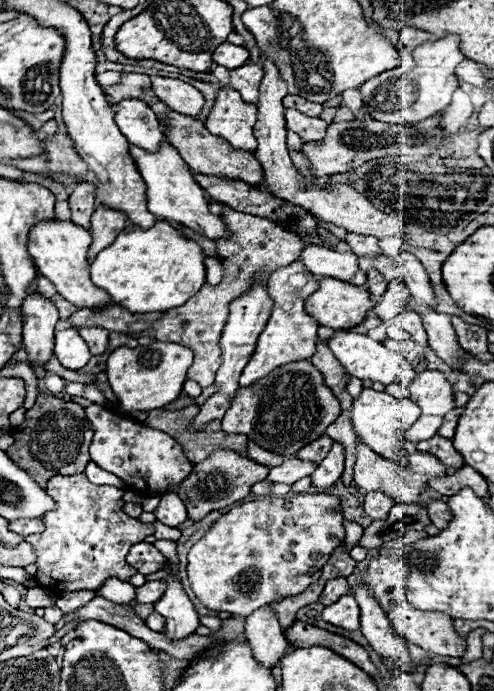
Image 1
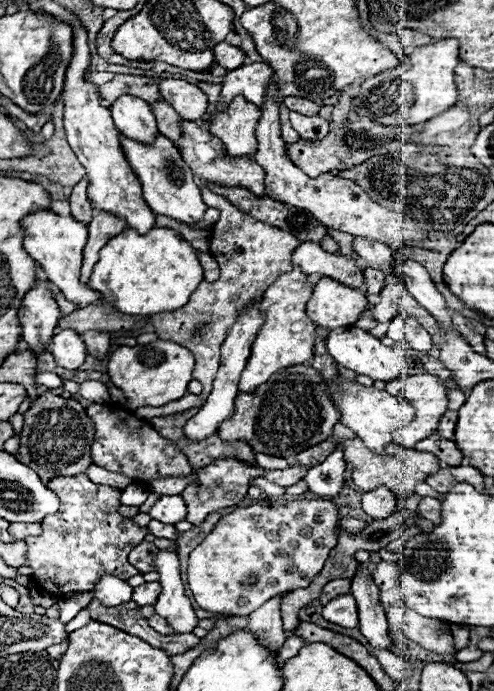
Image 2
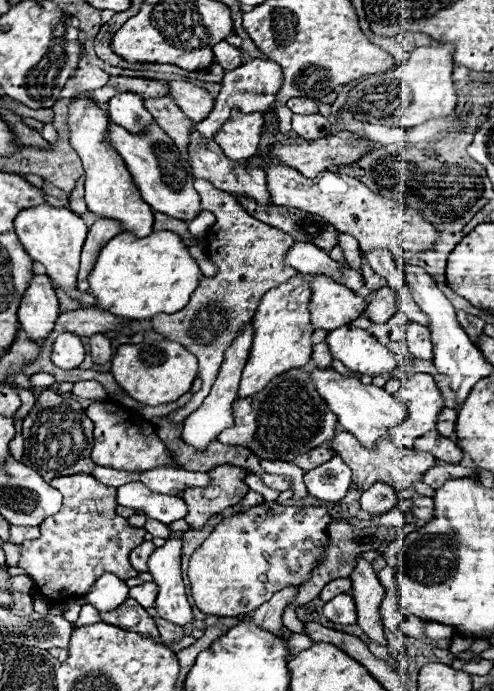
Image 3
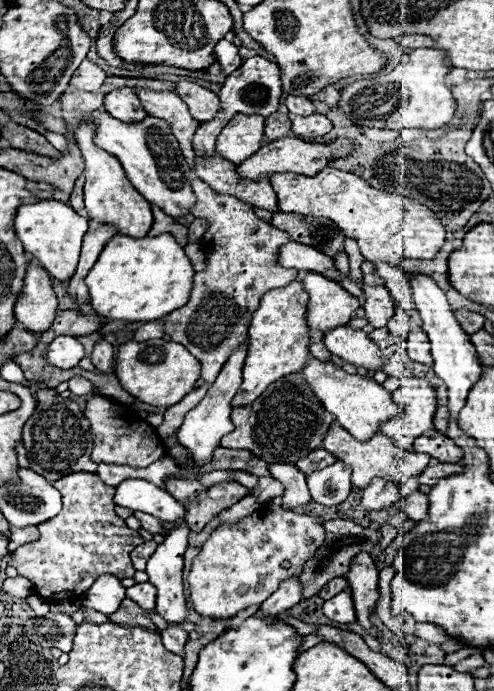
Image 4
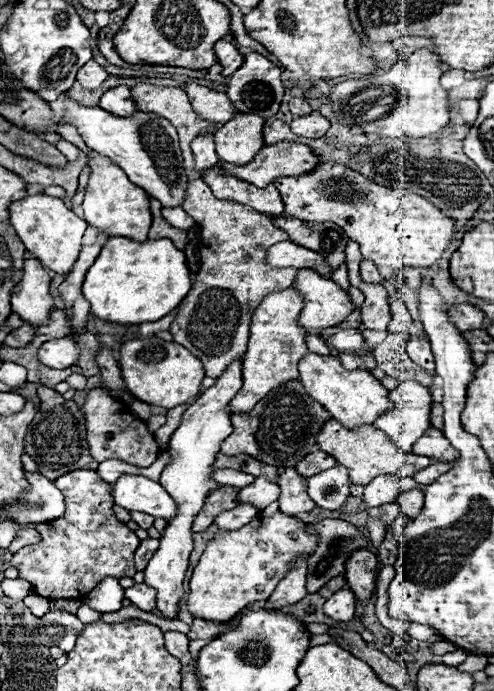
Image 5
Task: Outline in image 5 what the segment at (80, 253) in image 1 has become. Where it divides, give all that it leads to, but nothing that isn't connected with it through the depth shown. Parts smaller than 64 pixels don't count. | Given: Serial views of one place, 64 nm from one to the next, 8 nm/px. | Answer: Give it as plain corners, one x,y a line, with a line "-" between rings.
32,194
22,200
16,200
10,204
10,222
20,240
24,242
26,250
32,252
44,266
48,266
56,274
68,274
72,270
72,264
80,254
82,236
88,224
86,220
78,218
64,204
64,200
48,194

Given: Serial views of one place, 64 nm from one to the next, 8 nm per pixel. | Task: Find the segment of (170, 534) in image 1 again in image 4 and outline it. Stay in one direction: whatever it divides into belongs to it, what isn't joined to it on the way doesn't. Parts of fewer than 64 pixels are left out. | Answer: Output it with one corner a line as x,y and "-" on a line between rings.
134,512
134,516
140,520
140,524
142,524
144,530
148,530
148,532
152,532
152,534
162,532
162,526
160,526
160,522
158,522
156,518
152,518
152,516
144,516
144,512

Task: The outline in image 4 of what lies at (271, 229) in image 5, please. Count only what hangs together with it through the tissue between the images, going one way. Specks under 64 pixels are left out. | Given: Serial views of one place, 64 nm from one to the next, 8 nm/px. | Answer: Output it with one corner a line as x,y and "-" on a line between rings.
200,178
192,180
192,192
196,204
190,208
190,214
208,222
208,230
200,242
206,254
206,268
194,276
194,288
186,306
174,310
162,320
164,332
200,360
202,378
210,386
230,354
244,342
244,338
248,338
252,312
258,308
264,292
288,286
296,280
298,270
276,264
276,248
290,242
290,236
260,220
252,206
232,196
216,194

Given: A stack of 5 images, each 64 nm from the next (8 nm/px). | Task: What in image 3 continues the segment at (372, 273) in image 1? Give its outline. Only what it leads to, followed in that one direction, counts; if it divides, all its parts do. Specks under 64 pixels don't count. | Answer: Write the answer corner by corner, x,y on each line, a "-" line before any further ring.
364,264
360,272
362,272
362,276
364,276
364,286
366,286
368,290
378,290
380,286
386,286
386,280
384,280
382,276
374,274
368,264

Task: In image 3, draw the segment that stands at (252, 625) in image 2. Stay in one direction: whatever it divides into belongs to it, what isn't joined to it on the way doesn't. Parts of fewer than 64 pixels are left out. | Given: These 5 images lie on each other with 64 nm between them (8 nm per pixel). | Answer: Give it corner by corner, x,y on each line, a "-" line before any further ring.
288,586
280,592
276,592
268,602
264,602
260,608
256,608
250,618
252,622
260,624
262,628
268,628
270,632
282,632
282,612
286,606
290,606
296,600
298,586

